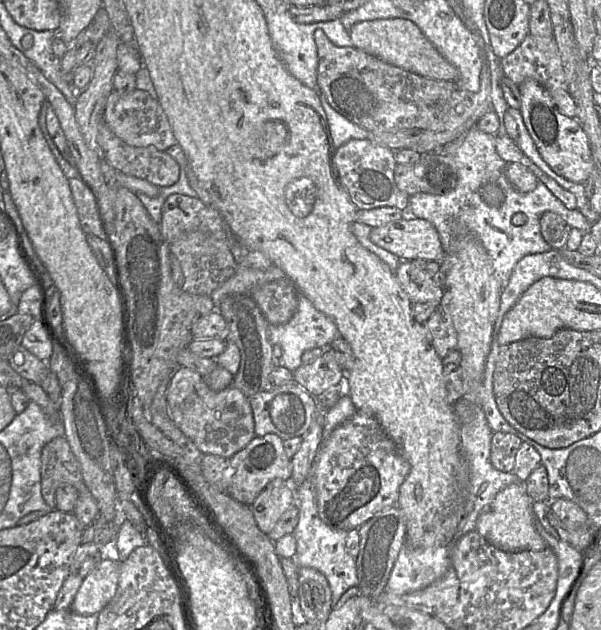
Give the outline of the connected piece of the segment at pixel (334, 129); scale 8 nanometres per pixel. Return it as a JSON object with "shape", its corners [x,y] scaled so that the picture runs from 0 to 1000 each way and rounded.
{"shape":[[[532,148],[534,167],[541,176],[547,208],[557,237],[587,221],[611,221],[617,210],[581,192],[569,181],[562,179],[546,162],[541,149]]]}

